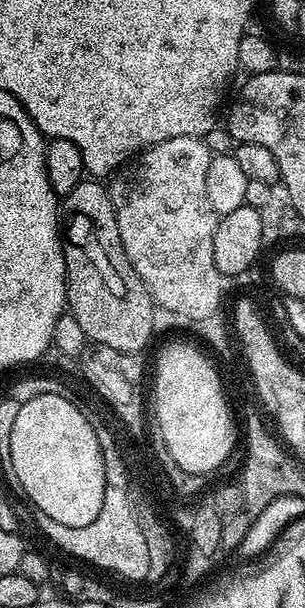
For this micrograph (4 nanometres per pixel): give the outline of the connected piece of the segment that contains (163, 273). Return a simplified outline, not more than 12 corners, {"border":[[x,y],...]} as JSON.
{"border":[[201,138],[107,186],[131,268],[193,318],[223,296]]}

